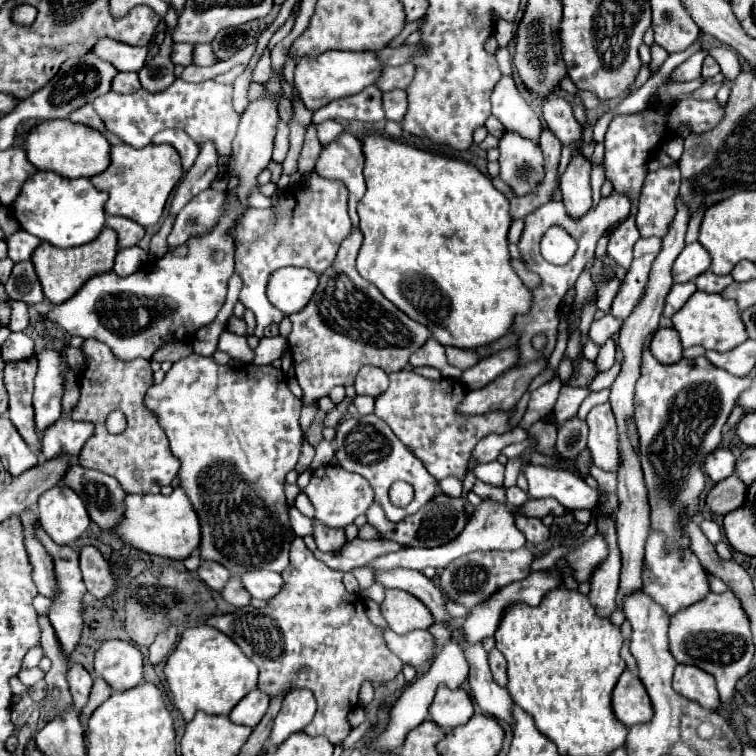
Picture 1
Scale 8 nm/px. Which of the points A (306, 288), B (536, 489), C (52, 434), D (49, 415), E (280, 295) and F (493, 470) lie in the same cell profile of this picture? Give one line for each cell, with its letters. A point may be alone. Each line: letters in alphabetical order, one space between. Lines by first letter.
A E
B
C
D
F

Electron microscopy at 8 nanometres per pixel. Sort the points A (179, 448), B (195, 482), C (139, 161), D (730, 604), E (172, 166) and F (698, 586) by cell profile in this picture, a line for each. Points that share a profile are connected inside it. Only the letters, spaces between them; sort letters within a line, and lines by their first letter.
A B
C E
D
F

